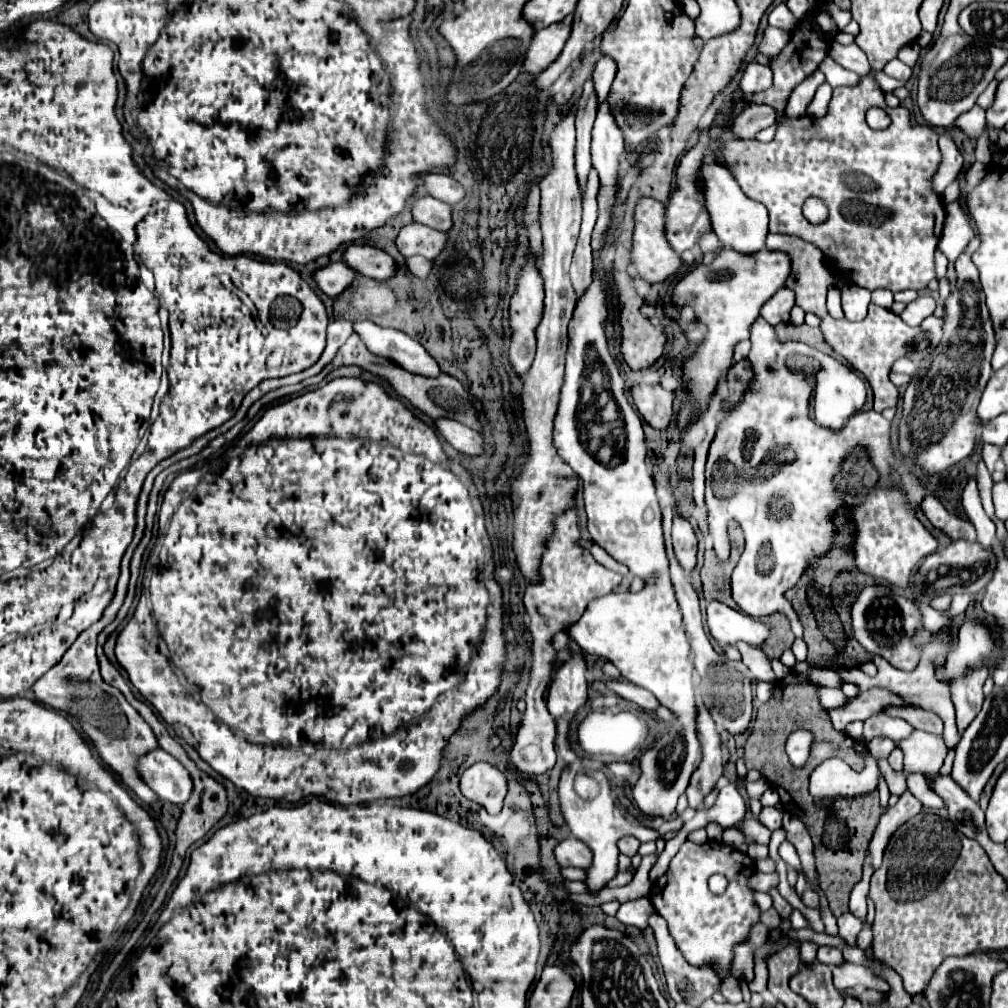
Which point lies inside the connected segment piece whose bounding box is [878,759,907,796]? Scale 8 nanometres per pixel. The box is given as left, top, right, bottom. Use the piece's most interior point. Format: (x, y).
(896, 782)

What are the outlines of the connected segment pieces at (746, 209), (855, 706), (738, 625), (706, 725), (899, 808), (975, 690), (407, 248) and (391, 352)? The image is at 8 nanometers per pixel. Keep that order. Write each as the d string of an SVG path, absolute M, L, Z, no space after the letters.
M706 153L704 161L702 161L702 169L700 169L700 189L704 193L704 201L706 201L706 209L712 221L712 231L718 235L718 239L732 247L738 253L744 255L752 255L758 253L760 249L764 249L764 239L768 235L768 211L764 205L748 199L740 185L736 183L736 179L732 177L732 173L720 165L714 157L714 153Z
M874 687L874 689L868 689L864 693L858 693L856 697L848 699L848 703L844 707L830 709L828 717L832 719L834 725L838 725L838 729L846 729L846 725L850 721L870 717L872 713L882 711L884 705L902 705L902 701L900 701L900 697L896 697L894 693L890 693L886 689Z
M720 601L708 603L708 627L720 645L746 641L748 645L758 647L768 639L768 627L764 623L754 621L746 613L732 611Z
M700 709L696 723L702 739L702 761L686 789L690 809L700 809L706 795L716 789L716 783L722 777L722 741L710 713L706 709Z
M908 791L898 799L898 803L894 807L888 809L888 813L880 819L876 831L874 831L874 837L870 841L870 847L868 847L868 855L872 859L872 869L876 871L880 865L882 865L882 857L884 857L884 849L890 841L890 837L894 835L894 831L904 825L908 819L912 819L914 815L918 815L922 809L920 801L910 795Z
M980 665L980 669L970 669L968 673L960 673L960 677L956 677L956 681L952 681L950 685L960 733L970 725L970 721L978 715L982 707L984 701L982 685L986 677L988 677L988 667Z
M410 223L400 229L394 243L404 257L422 255L426 259L434 259L446 245L446 233L420 223Z
M360 321L352 327L370 353L390 359L392 363L410 373L420 373L428 377L440 375L436 361L426 353L426 349L416 339L406 335L404 331L384 329L372 321Z

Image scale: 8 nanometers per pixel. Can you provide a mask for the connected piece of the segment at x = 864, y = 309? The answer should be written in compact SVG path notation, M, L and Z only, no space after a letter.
M844 285L840 289L842 293L842 309L846 319L850 321L862 321L868 313L870 305L870 291L856 287L856 285Z

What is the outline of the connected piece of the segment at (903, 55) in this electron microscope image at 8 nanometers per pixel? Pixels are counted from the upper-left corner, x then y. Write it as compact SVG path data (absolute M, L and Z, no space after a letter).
M912 43L912 45L904 45L904 49L900 49L898 53L898 59L910 67L914 67L916 59L920 57L920 45L918 43Z

